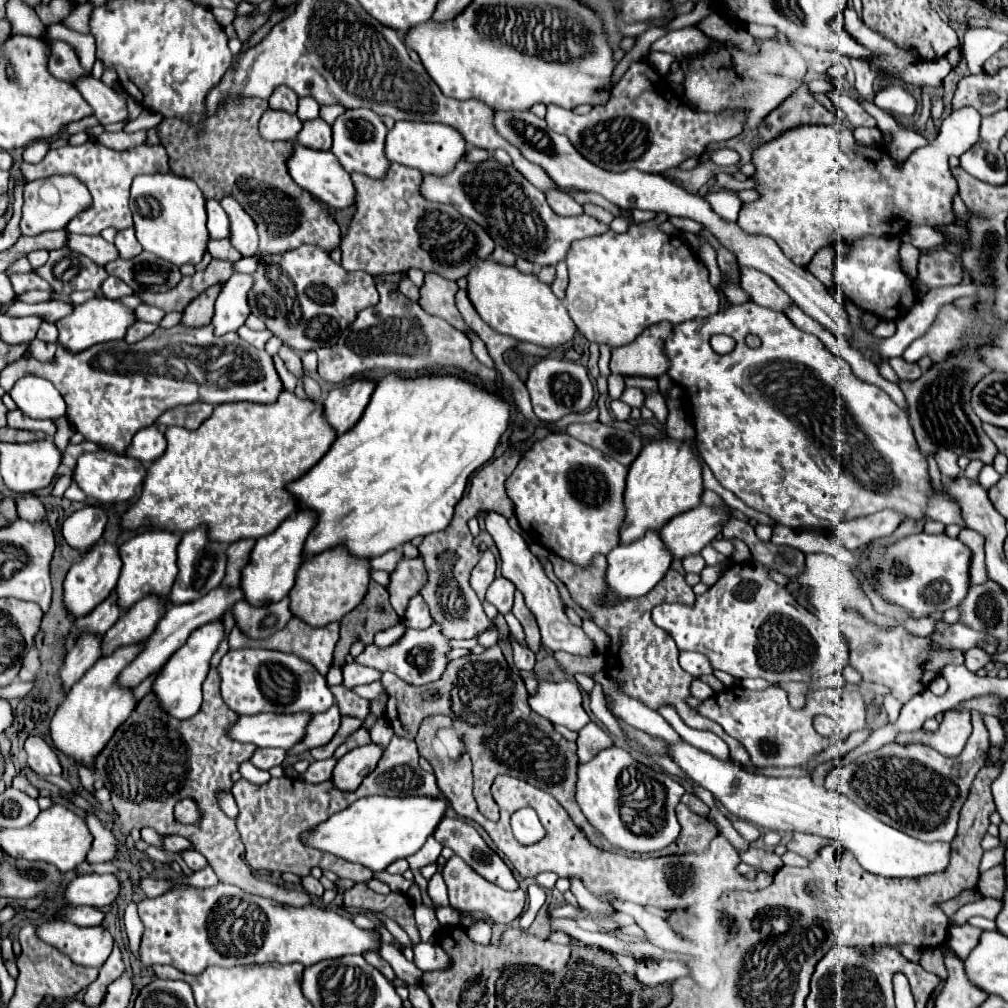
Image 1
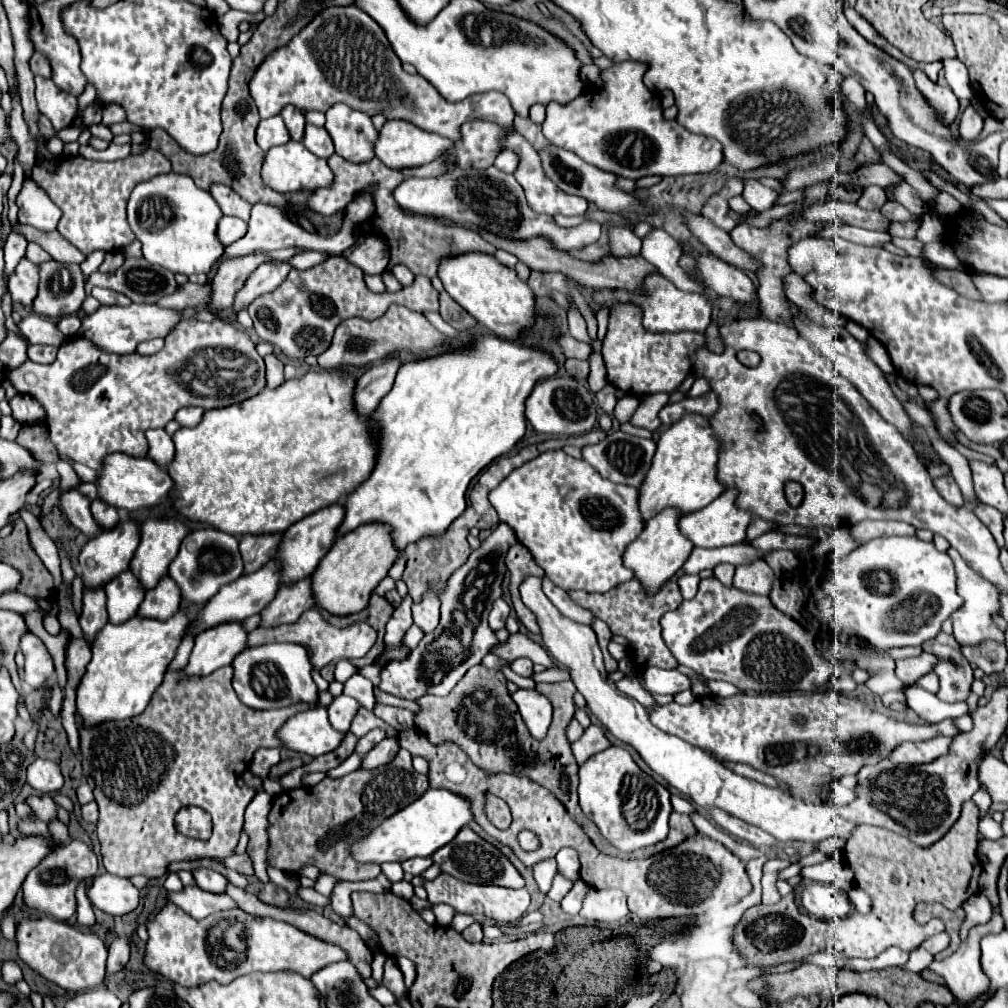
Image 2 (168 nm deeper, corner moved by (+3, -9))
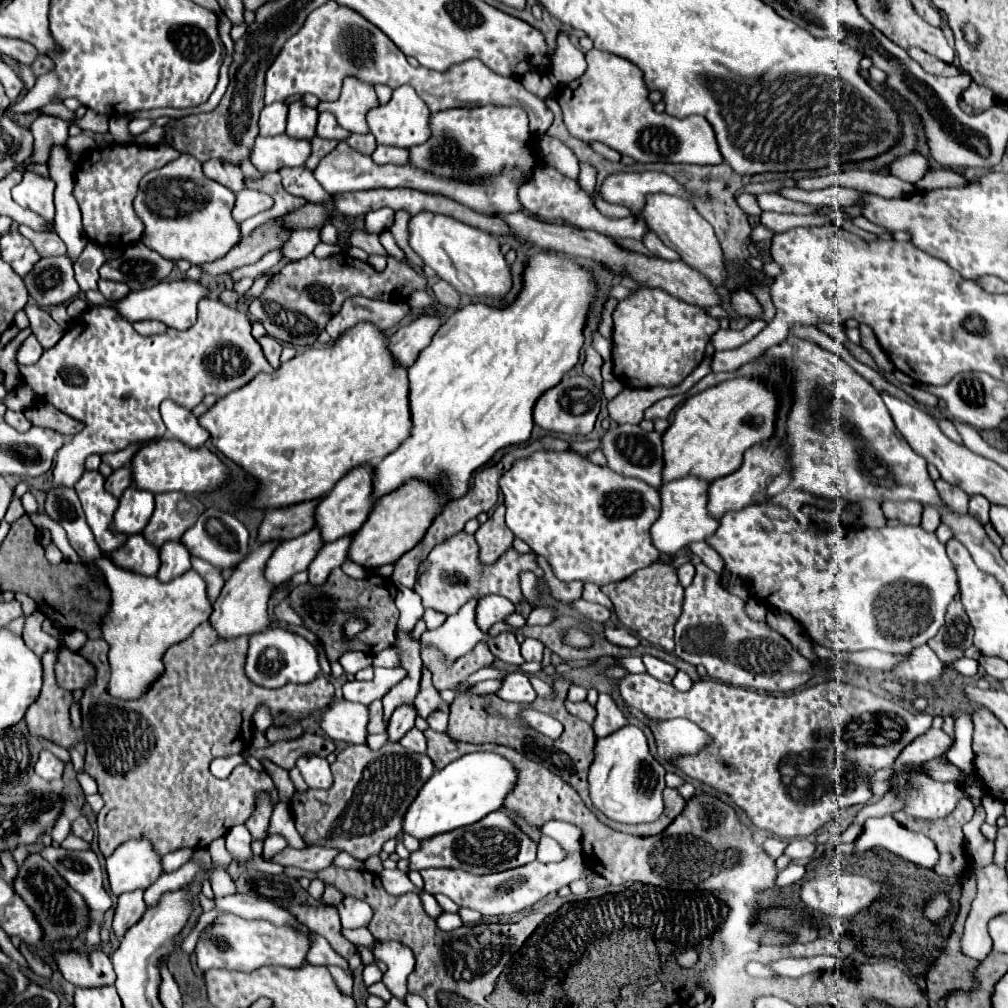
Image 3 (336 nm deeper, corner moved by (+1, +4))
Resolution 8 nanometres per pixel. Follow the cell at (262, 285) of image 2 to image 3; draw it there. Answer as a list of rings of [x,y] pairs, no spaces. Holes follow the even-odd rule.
[[[302,228],[294,230],[290,240],[280,248],[284,258],[290,260],[300,260],[312,254],[312,250],[320,244],[320,228]]]

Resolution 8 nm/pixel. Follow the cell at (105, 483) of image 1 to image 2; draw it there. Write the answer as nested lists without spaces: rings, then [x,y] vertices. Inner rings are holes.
[[[114,453],[106,457],[106,465],[98,471],[96,487],[98,487],[98,499],[102,499],[106,505],[112,505],[116,509],[126,509],[126,511],[136,511],[142,507],[152,507],[158,501],[166,499],[166,495],[172,489],[172,479],[164,471],[164,467],[156,465],[148,457],[130,457],[124,453]]]

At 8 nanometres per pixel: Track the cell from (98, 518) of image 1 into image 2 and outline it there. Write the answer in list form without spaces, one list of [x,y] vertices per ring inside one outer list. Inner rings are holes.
[[[100,499],[92,501],[90,511],[92,511],[94,521],[100,525],[100,529],[112,529],[118,523],[118,519],[120,519],[118,511],[114,507],[110,507],[110,505],[106,507],[106,503],[102,503]]]

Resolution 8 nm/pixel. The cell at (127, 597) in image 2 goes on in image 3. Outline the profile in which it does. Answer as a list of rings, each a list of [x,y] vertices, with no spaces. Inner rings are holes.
[[[144,534],[130,536],[128,542],[118,552],[112,552],[110,556],[114,558],[116,566],[144,574],[144,576],[156,576],[156,572],[160,568],[158,548],[152,546],[144,538]]]

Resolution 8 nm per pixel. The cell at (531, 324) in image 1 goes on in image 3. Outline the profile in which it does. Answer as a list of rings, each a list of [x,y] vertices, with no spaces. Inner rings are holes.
[[[418,212],[408,222],[410,228],[410,248],[422,258],[426,266],[430,266],[442,280],[446,280],[460,294],[468,294],[472,298],[500,298],[510,286],[510,266],[500,252],[500,242],[492,234],[468,226],[452,216],[434,214],[434,212]]]

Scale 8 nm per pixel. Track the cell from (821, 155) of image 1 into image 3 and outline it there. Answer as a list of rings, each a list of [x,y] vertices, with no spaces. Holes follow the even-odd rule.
[[[970,84],[962,94],[960,98],[972,106],[972,108],[980,108],[980,110],[986,110],[990,106],[996,104],[996,94],[990,90],[990,88],[984,88],[984,86],[978,86],[978,84]]]

